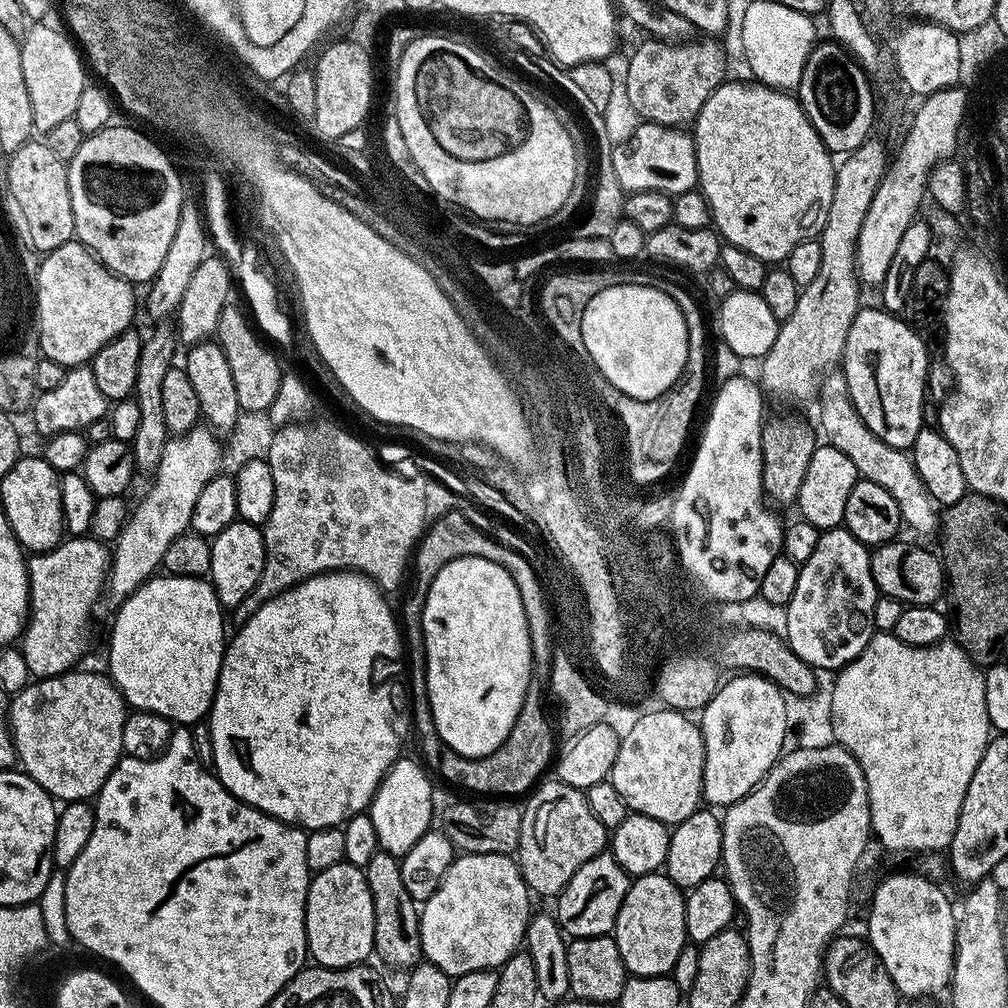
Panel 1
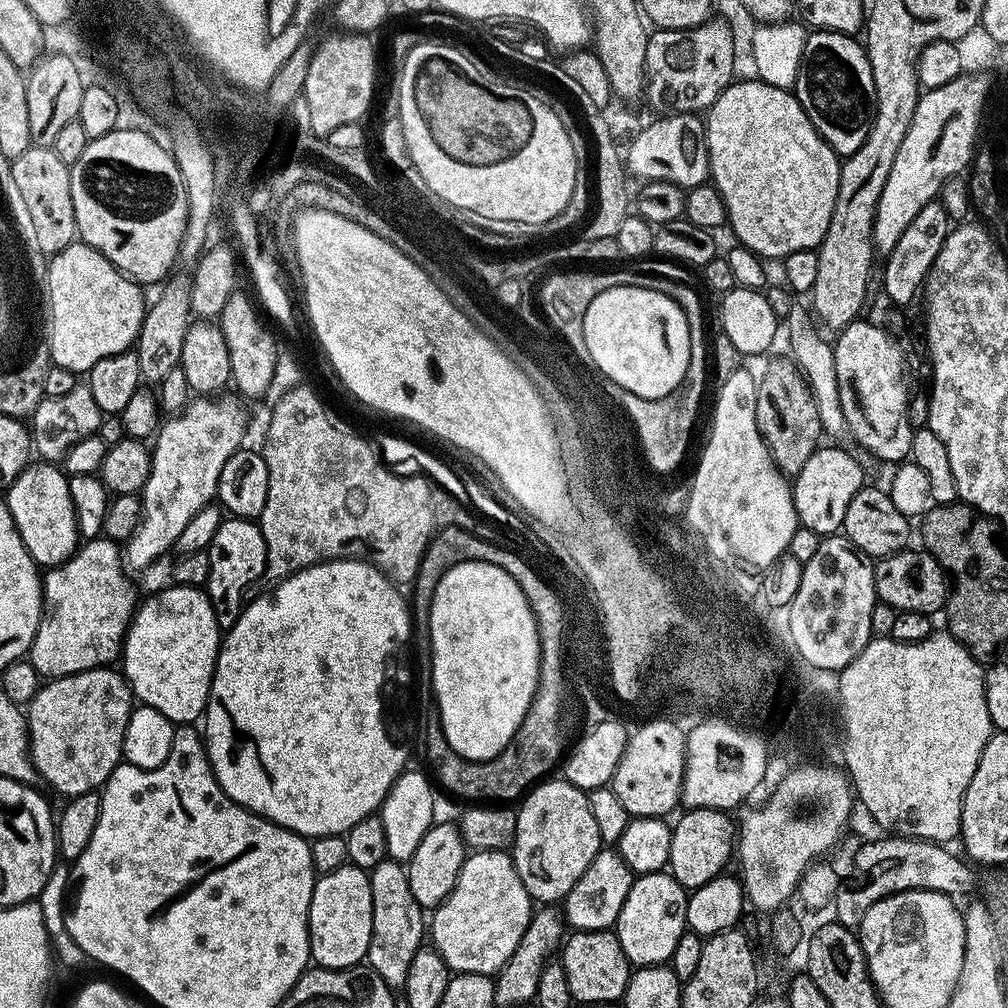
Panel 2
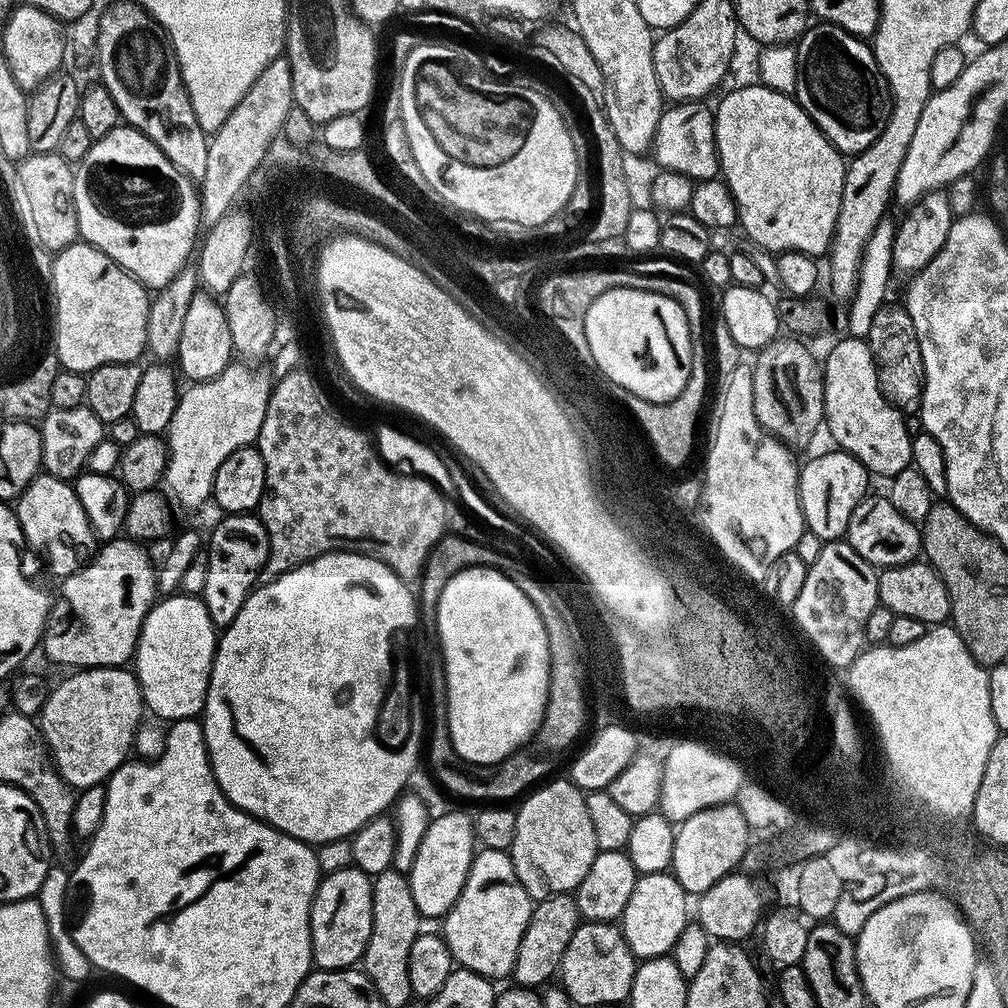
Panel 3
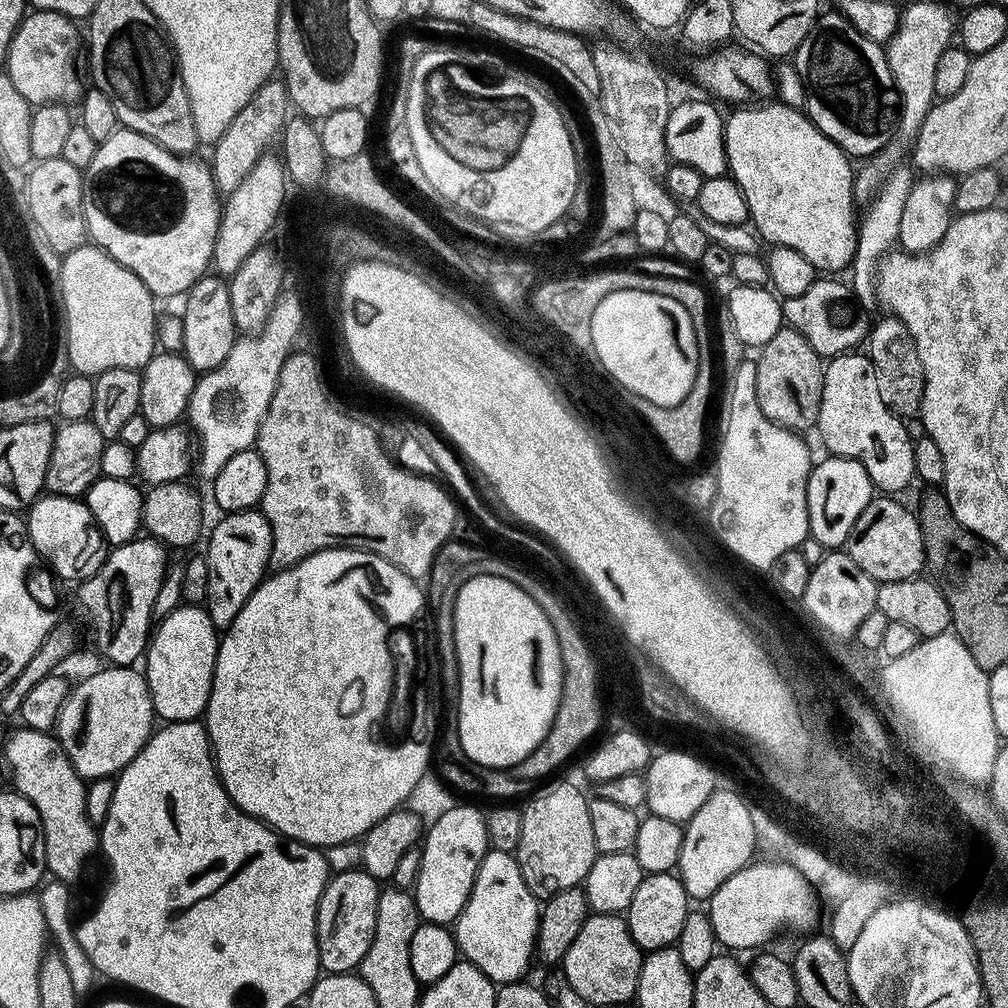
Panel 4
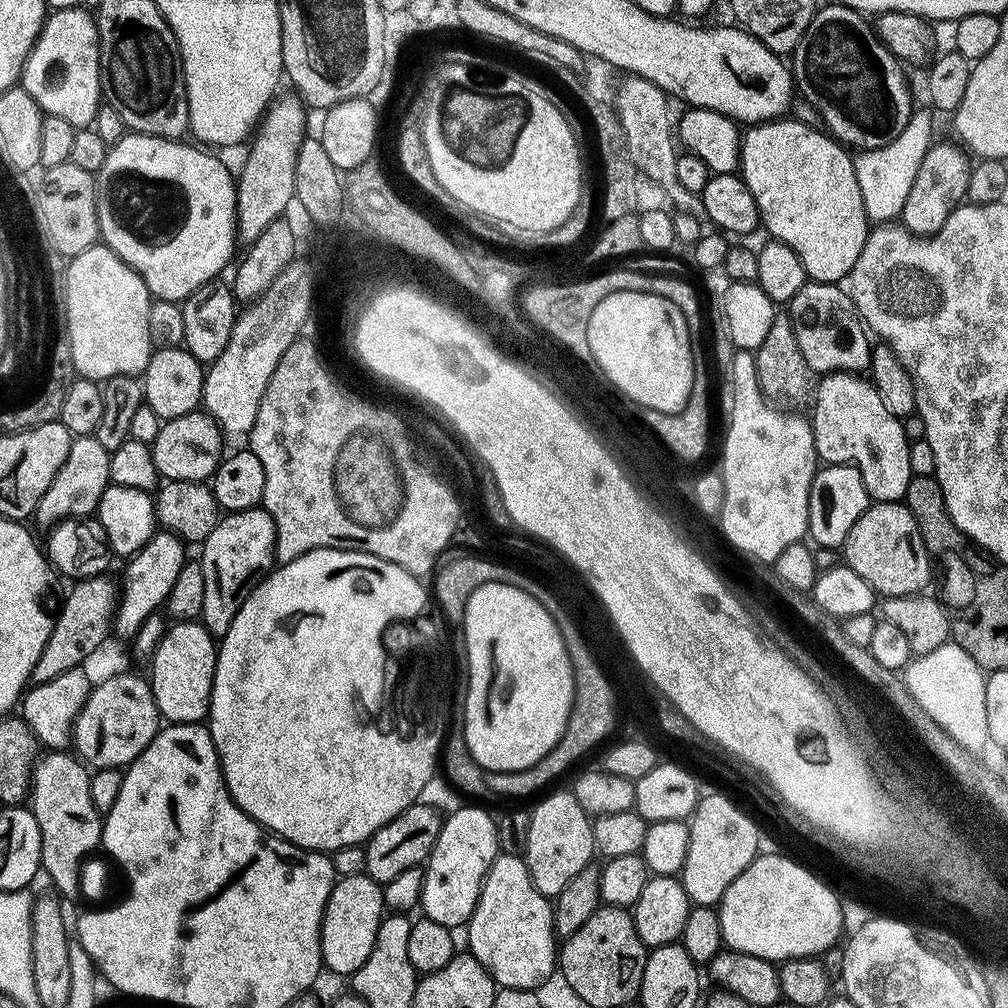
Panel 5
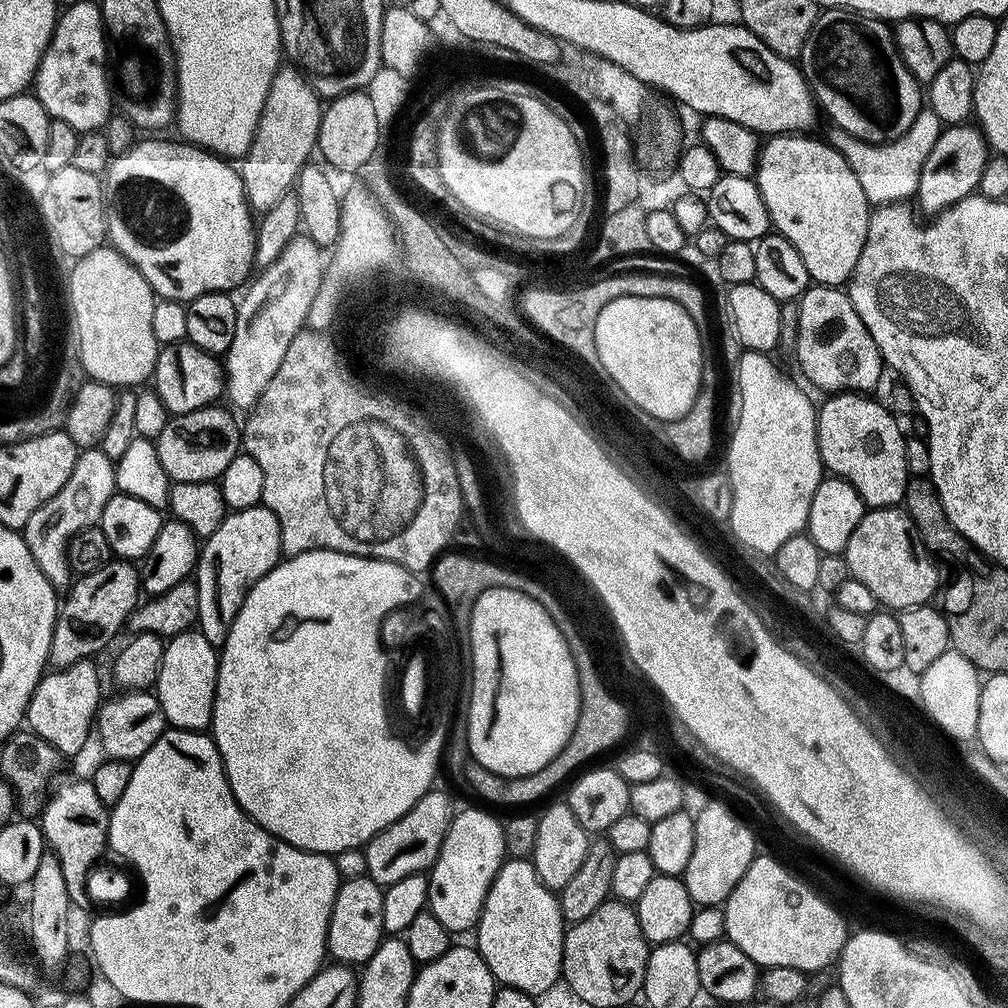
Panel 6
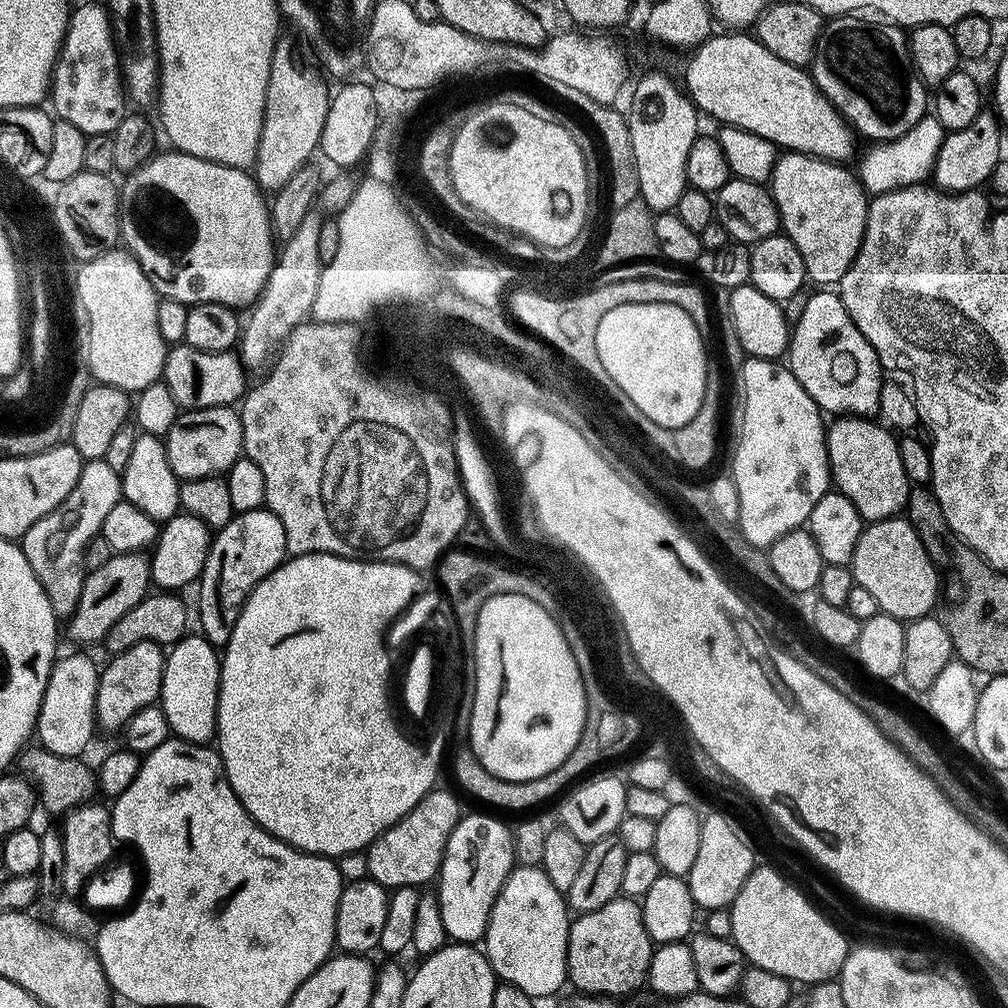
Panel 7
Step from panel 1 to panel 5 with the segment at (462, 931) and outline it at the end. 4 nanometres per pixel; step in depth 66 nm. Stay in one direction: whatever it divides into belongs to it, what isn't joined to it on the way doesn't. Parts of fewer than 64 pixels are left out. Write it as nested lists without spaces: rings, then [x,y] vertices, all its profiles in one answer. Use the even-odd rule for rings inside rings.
[[[497,855],[490,866],[480,891],[474,914],[468,919],[467,951],[491,974],[500,988],[537,989],[558,968],[558,937],[552,928],[552,905],[534,886],[523,859],[519,855]]]

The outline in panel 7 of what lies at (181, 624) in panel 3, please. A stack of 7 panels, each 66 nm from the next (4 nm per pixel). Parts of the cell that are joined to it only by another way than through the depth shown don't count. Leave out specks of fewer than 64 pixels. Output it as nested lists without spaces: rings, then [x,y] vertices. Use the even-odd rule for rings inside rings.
[[[189,634],[171,645],[164,662],[158,707],[165,714],[173,737],[188,740],[191,744],[208,744],[216,736],[220,661],[217,649],[200,634]]]

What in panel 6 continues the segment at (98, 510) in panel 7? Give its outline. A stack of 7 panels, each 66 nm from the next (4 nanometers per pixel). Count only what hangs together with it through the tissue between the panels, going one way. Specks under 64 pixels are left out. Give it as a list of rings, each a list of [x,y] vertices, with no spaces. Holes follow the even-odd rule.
[[[99,447],[85,448],[77,455],[70,478],[30,518],[22,529],[24,541],[28,543],[30,554],[36,560],[36,565],[45,574],[69,571],[69,541],[77,533],[91,529],[99,521],[100,514],[106,502],[117,495],[116,466],[113,460],[100,451]]]

